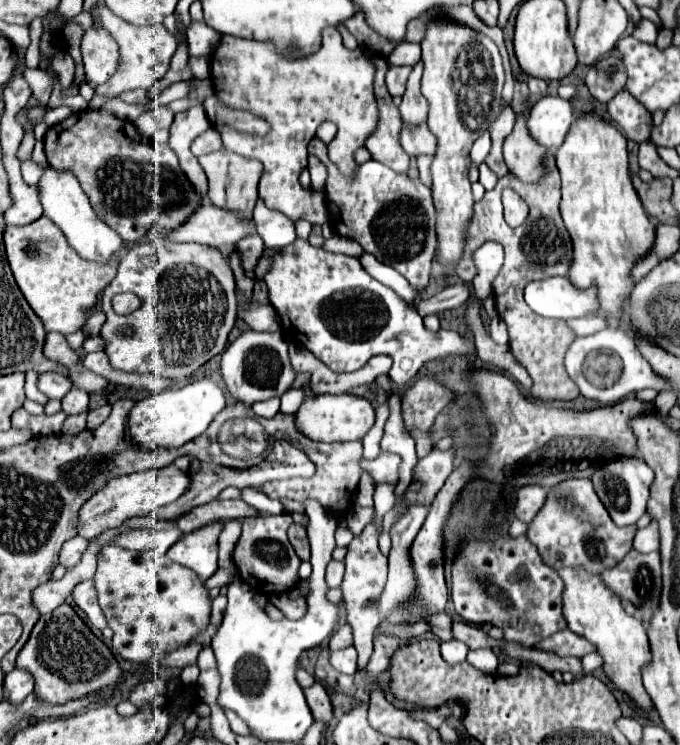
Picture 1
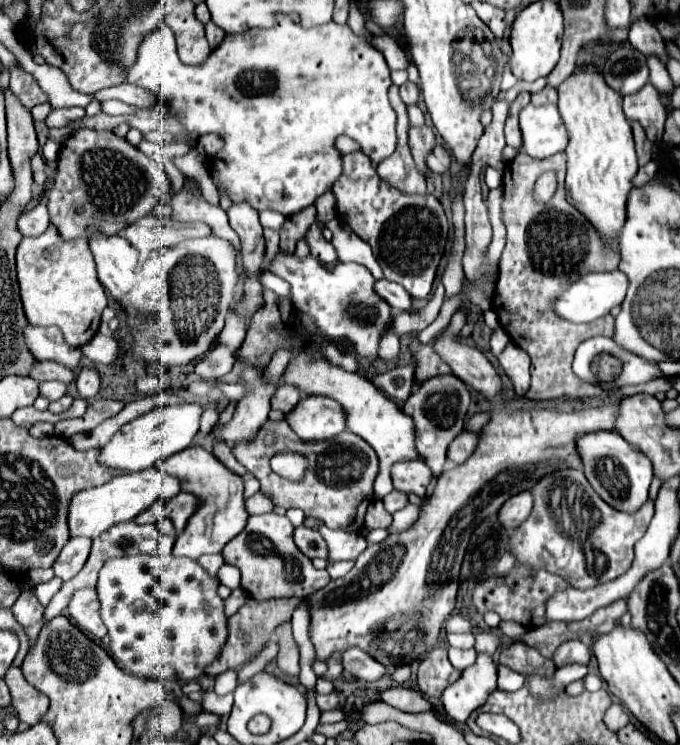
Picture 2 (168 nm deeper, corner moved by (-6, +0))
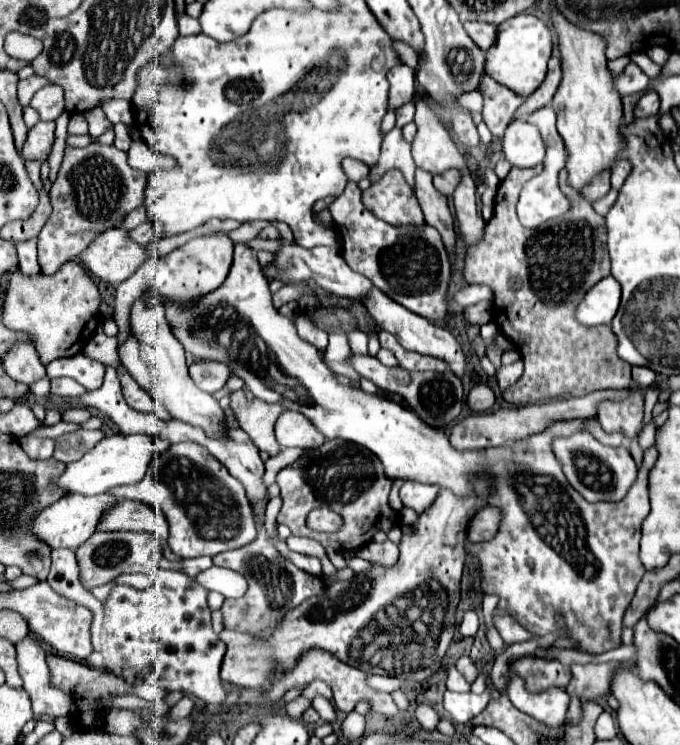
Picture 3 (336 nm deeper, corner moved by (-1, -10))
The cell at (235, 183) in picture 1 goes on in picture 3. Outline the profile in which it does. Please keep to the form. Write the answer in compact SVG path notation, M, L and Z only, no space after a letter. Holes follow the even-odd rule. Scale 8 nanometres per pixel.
M235 242L233 266L221 290L209 294L209 298L201 298L201 302L197 302L197 306L193 308L193 314L189 314L189 310L185 312L181 308L175 308L161 296L151 296L149 302L165 306L169 324L177 326L177 332L173 334L185 346L187 352L191 352L197 358L213 358L229 364L233 374L239 376L257 398L265 402L279 402L287 410L295 410L309 416L309 420L313 420L313 424L327 438L343 438L365 446L381 460L385 478L389 480L409 478L423 484L437 484L457 494L469 494L469 478L473 478L473 474L481 474L481 470L493 470L493 474L497 474L497 490L493 492L493 502L489 502L489 506L501 508L501 530L497 532L497 538L489 542L467 546L467 552L481 562L483 592L497 594L499 608L513 614L525 630L537 636L545 636L547 632L551 632L555 628L553 614L561 612L565 616L567 626L571 628L569 636L577 638L585 652L601 654L621 644L621 618L625 614L625 606L629 604L629 598L633 598L635 588L641 576L645 574L645 568L641 566L637 554L641 540L641 524L649 514L647 472L649 468L653 468L657 460L655 446L645 450L645 464L639 470L639 478L633 490L629 490L623 502L617 502L613 506L593 506L585 502L585 498L567 482L563 466L551 450L551 442L559 434L555 428L547 428L545 432L531 436L529 442L523 440L507 448L499 446L493 450L459 452L449 444L443 430L433 430L425 426L417 418L417 414L413 414L413 410L385 396L369 394L361 388L343 388L337 382L331 368L325 364L323 352L319 352L313 344L301 340L293 320L281 316L273 308L269 282L263 274L263 268L255 252L243 242Z

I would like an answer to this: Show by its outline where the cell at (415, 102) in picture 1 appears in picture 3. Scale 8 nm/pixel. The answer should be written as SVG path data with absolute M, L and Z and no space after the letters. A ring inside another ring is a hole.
M421 168L415 170L415 196L425 214L425 222L431 224L433 228L437 228L439 234L443 236L447 250L453 250L457 234L453 228L455 220L447 206L447 198L443 194L439 194L439 190L433 186L431 174Z

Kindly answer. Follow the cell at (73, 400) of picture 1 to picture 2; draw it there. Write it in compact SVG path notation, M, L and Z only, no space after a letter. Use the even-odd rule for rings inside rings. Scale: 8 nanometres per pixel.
M84 366L76 378L76 384L78 384L78 392L80 392L80 398L94 398L98 394L98 388L100 388L100 374L96 368L88 368Z

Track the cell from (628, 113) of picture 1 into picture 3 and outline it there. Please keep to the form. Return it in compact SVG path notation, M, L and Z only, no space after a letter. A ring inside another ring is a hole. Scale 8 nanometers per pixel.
M653 90L645 92L639 98L633 114L635 114L635 118L651 118L651 116L657 116L659 114L659 98L657 98L657 92L653 92Z

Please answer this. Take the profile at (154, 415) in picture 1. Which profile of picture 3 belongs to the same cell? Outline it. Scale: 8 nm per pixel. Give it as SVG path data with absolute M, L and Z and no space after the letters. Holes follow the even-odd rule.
M115 434L103 438L93 450L89 450L81 460L67 464L67 470L61 478L57 478L57 484L65 488L71 494L101 494L109 488L123 486L123 484L135 484L145 476L145 470L149 468L149 462L155 454L169 450L171 442L161 436L149 436L149 434Z

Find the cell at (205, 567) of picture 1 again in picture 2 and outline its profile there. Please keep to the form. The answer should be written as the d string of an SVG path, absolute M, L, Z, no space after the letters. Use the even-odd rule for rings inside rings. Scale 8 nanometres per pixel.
M190 446L184 452L176 452L174 456L158 462L156 468L160 472L178 476L182 490L202 500L202 504L198 506L198 512L190 516L190 524L186 524L186 528L176 536L174 556L188 556L192 560L198 560L202 554L220 554L222 548L234 536L238 536L238 532L242 532L242 528L246 526L246 520L250 518L244 506L242 476L222 466L222 462L202 446Z

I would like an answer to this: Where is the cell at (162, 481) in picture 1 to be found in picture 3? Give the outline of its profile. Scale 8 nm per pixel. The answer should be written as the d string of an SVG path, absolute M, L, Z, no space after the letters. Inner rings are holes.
M105 492L105 494L97 494L97 496L83 496L83 494L69 494L67 498L61 498L57 502L53 502L51 506L47 506L33 524L33 532L37 534L37 538L41 538L43 542L47 542L51 548L71 548L77 550L87 538L91 538L97 532L99 522L103 520L103 516L117 504L121 502L117 496Z

